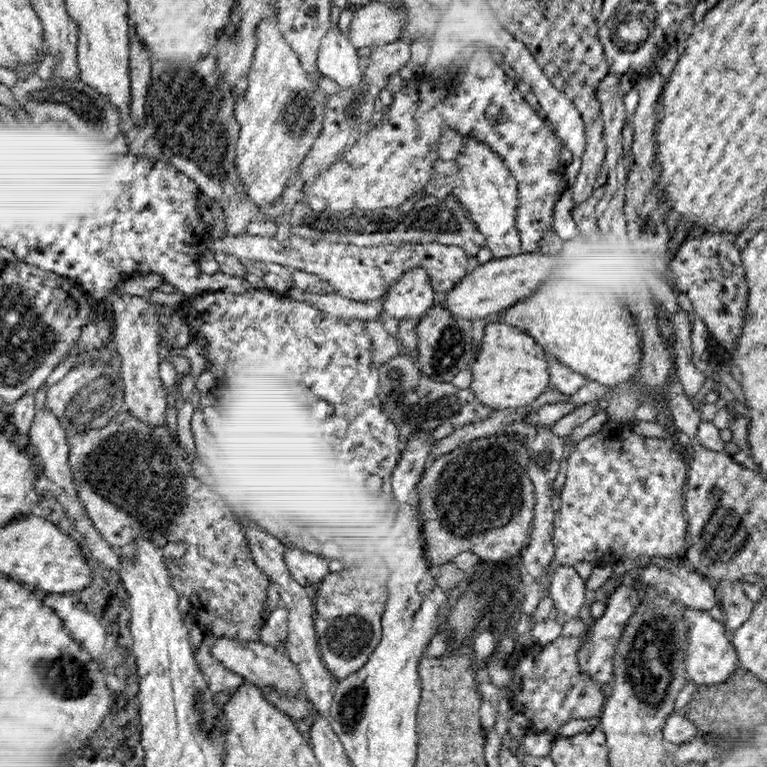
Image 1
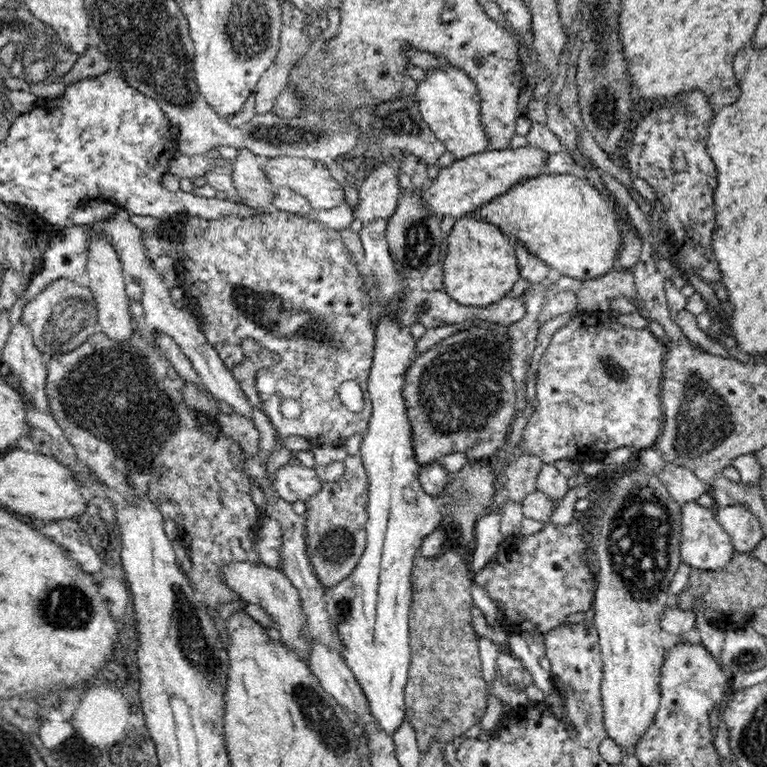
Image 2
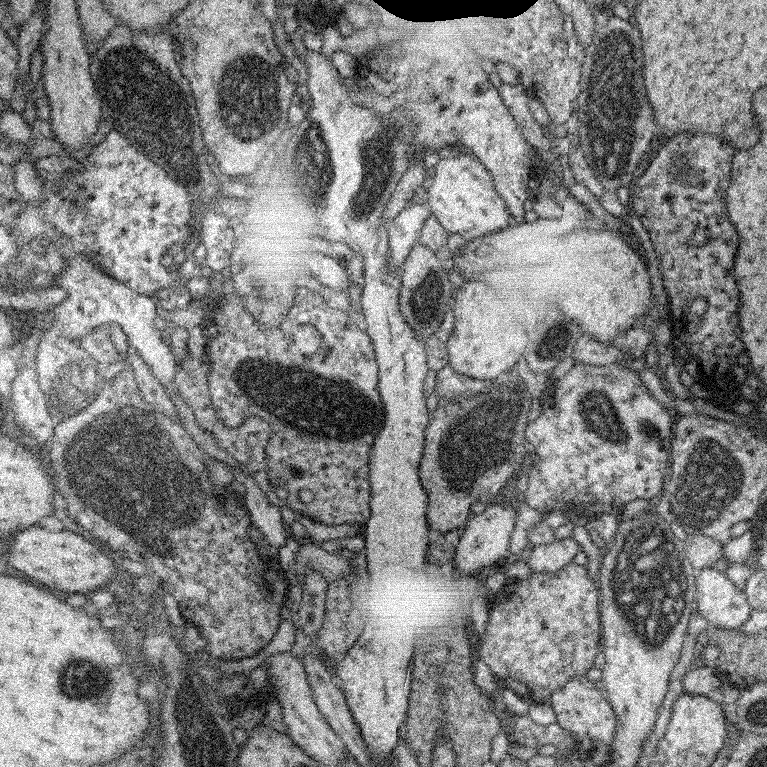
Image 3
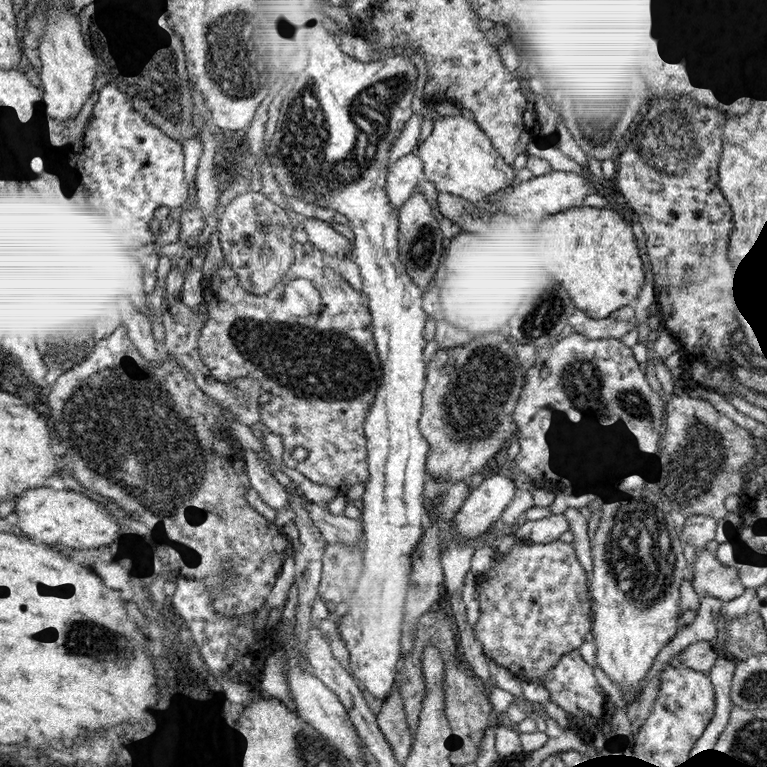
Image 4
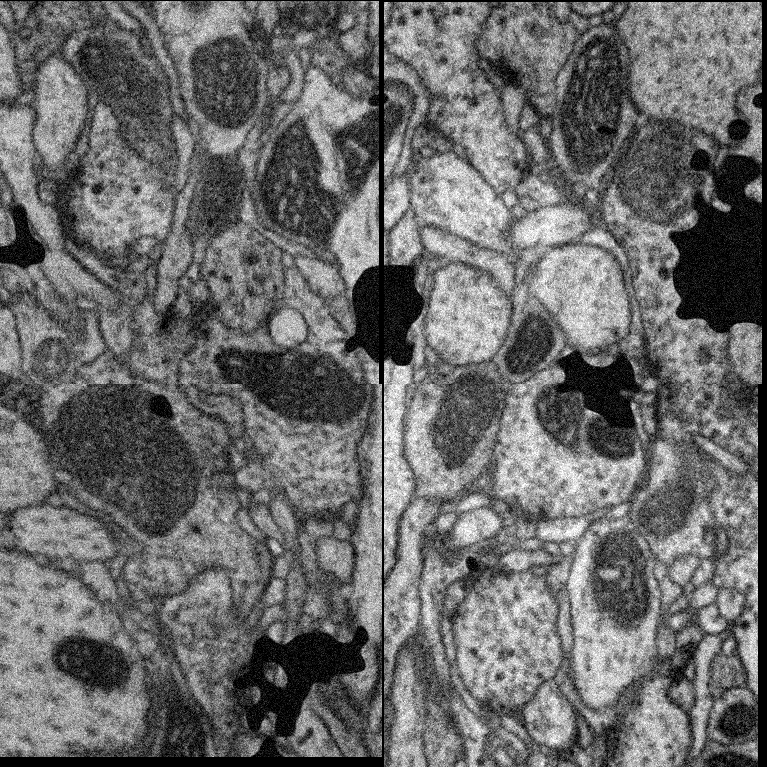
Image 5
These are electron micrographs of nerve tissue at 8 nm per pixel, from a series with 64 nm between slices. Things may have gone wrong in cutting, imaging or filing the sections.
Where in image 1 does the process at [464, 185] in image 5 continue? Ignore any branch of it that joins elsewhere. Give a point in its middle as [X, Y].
[485, 185]

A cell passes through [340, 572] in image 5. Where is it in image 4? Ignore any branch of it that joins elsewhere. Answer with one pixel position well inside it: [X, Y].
[337, 530]

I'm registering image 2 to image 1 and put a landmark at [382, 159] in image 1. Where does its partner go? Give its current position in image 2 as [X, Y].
[337, 67]

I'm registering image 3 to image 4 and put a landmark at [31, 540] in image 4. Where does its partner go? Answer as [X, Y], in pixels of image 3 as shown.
[37, 581]

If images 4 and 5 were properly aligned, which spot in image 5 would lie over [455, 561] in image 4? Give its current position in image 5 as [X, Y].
[431, 592]

